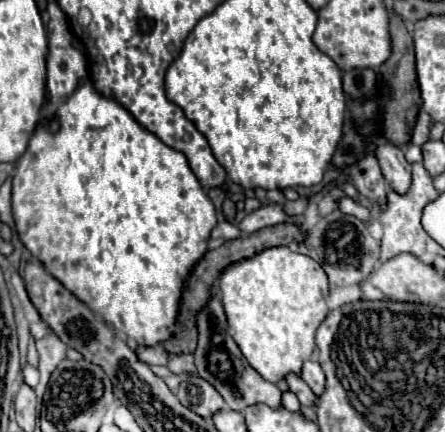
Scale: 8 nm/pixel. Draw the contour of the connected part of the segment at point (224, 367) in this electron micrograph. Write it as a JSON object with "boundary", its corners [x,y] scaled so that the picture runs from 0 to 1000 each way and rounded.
{"boundary":[[[479,678],[461,711],[443,725],[443,808],[434,813],[438,859],[447,873],[470,882],[506,924],[510,942],[524,951],[546,951],[569,933],[600,933],[604,942],[631,938],[631,905],[622,891],[596,882],[546,826],[524,780],[510,771],[510,738],[501,725],[501,706],[492,688]]]}

